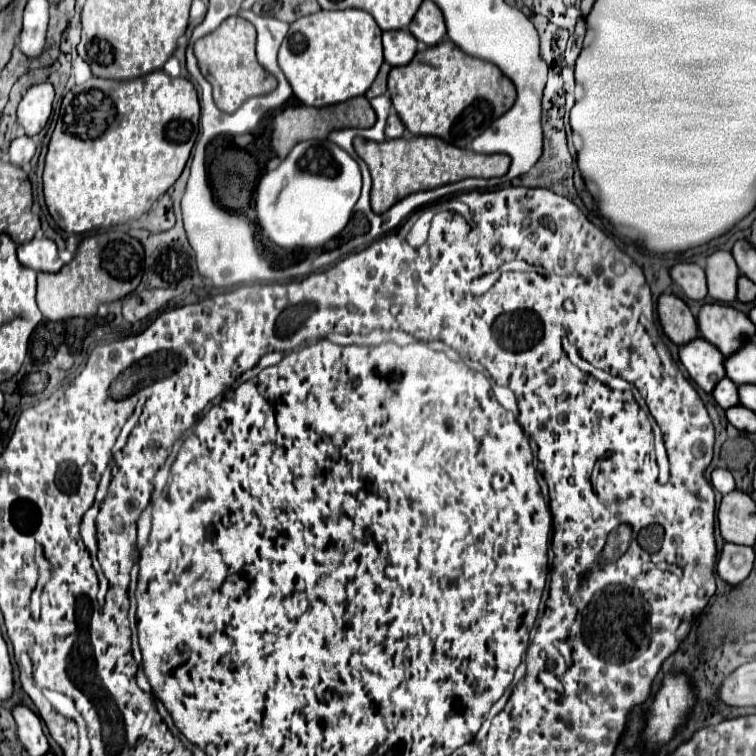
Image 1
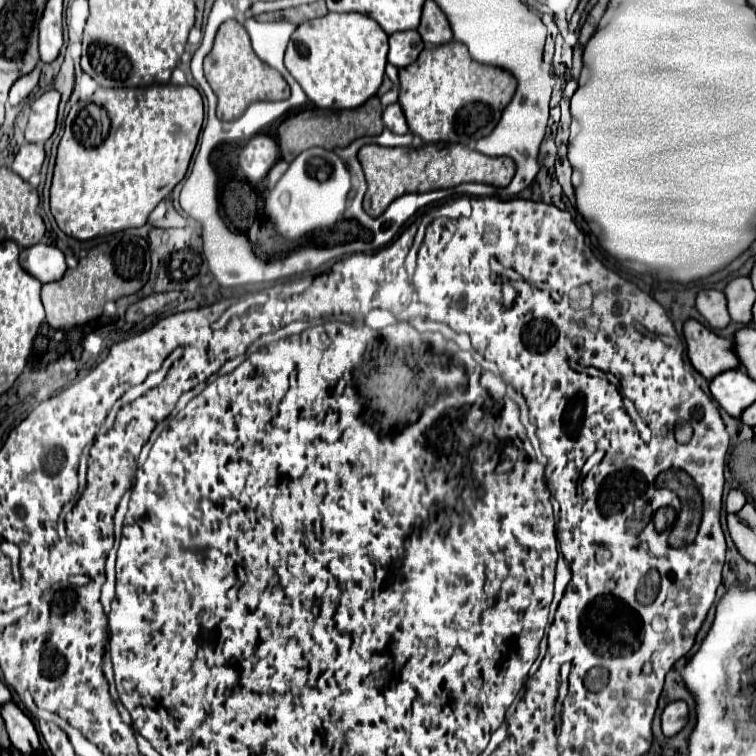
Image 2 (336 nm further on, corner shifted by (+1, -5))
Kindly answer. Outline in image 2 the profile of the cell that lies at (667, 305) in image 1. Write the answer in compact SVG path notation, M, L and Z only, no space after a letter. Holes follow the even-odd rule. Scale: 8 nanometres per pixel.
M688 320L684 324L684 336L692 366L708 380L712 380L720 372L740 366L738 356L734 354L734 340L716 336L696 320Z

